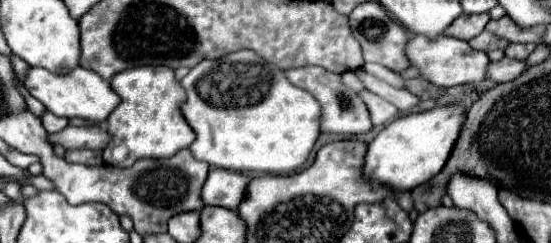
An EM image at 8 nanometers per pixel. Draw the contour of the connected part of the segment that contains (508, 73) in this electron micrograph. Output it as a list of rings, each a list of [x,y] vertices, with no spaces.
[[[503,57],[501,61],[489,63],[487,79],[491,79],[493,83],[505,83],[505,81],[511,81],[513,77],[517,77],[525,69],[527,69],[527,65],[523,61],[515,61],[515,59]]]

